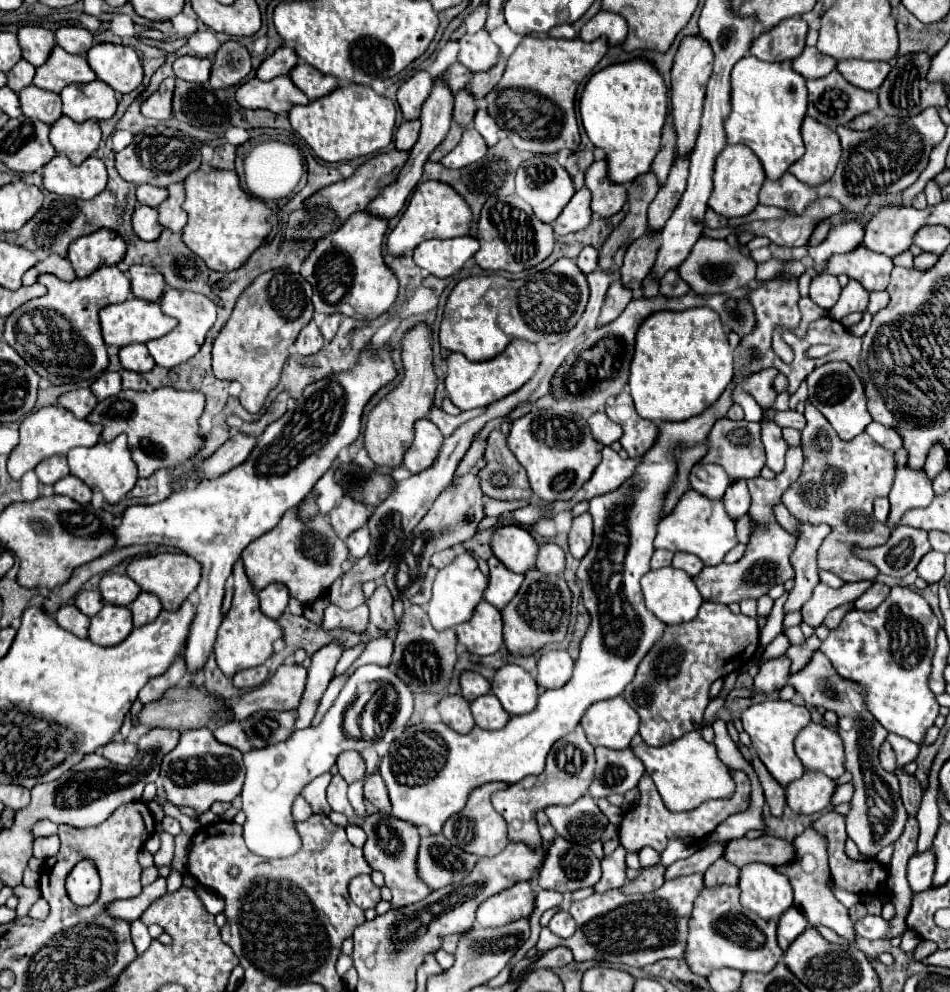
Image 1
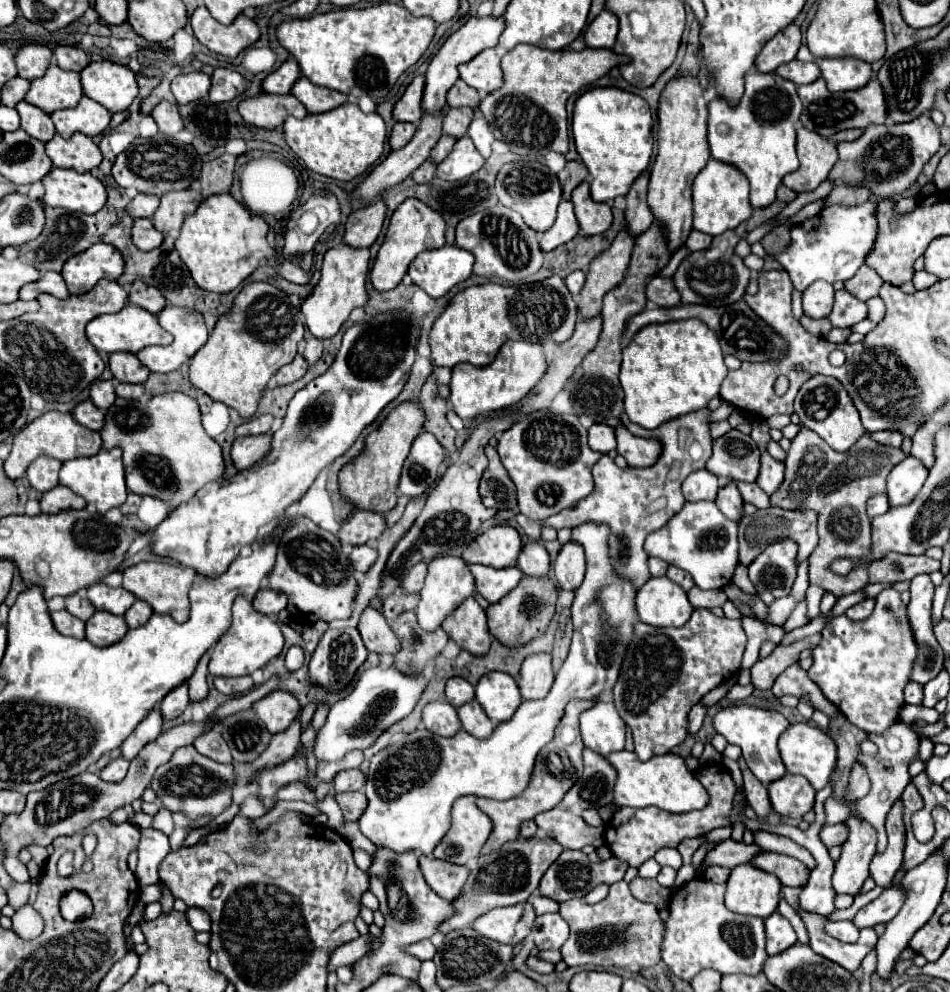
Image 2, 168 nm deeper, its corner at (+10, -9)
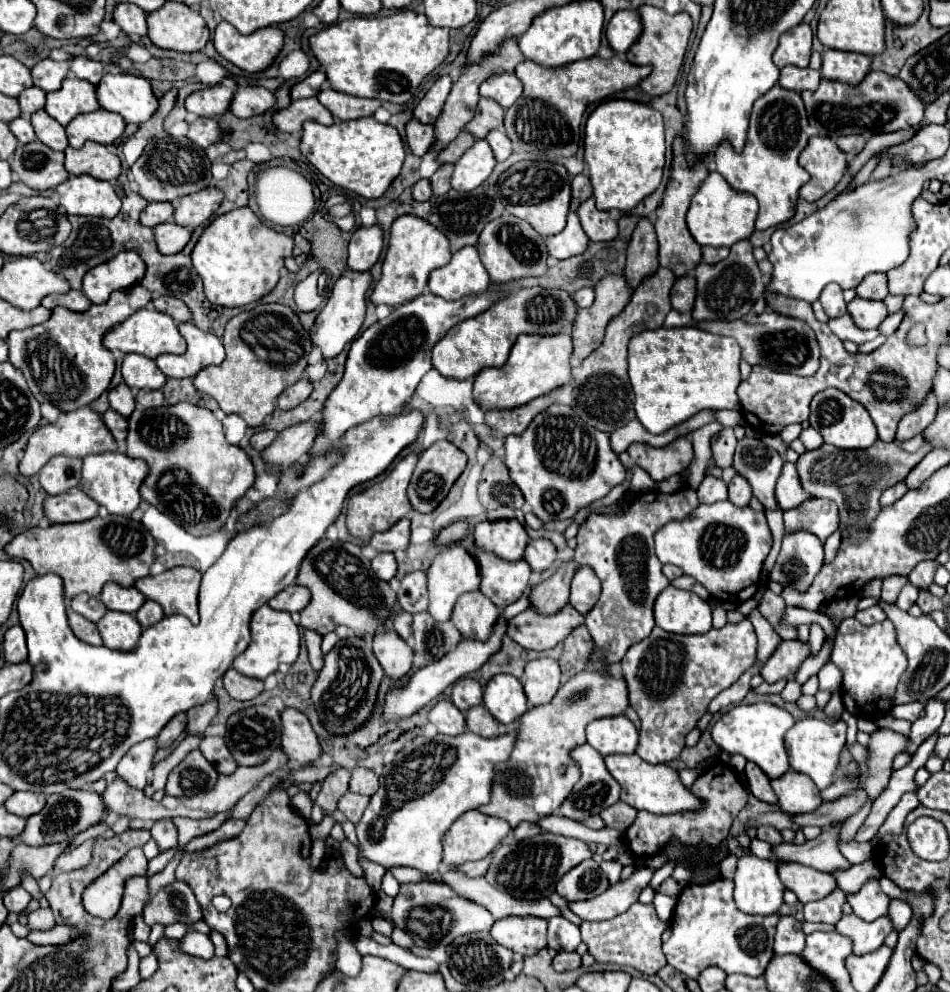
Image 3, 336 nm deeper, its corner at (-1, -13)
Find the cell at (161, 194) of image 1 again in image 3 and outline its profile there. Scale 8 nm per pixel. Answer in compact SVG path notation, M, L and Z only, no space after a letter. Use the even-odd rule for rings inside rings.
M148 203L148 207L140 215L140 221L146 227L156 227L160 223L172 221L172 213L174 213L172 203Z

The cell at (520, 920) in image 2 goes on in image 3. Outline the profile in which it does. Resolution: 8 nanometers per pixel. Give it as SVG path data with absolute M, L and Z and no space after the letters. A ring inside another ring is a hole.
M504 917L494 923L490 935L496 943L526 957L546 947L546 927L540 917Z

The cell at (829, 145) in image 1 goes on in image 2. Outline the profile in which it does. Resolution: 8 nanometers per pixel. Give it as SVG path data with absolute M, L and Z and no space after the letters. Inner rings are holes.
M801 127L797 129L797 157L799 169L783 177L783 185L803 193L817 189L837 161L837 149L825 137Z

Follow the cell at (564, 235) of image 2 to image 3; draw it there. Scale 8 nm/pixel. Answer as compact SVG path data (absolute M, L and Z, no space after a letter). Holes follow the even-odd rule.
M572 211L568 213L568 223L566 223L564 231L558 233L558 235L546 237L548 253L554 259L568 259L568 257L574 257L578 253L584 253L584 249L588 247L588 243L590 243L590 239L582 231L578 215L572 213Z

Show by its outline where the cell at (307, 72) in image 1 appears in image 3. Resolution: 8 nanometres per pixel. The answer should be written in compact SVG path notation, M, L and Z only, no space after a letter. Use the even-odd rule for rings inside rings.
M324 89L318 93L318 101L336 117L336 119L360 119L370 117L380 107L380 101L376 99L362 99L354 95L346 95L334 89Z

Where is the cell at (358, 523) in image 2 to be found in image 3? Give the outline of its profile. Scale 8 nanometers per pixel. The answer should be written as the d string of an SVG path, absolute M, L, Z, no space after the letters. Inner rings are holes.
M400 519L392 529L384 533L376 533L370 541L370 545L378 551L398 551L406 549L410 543L410 519Z

